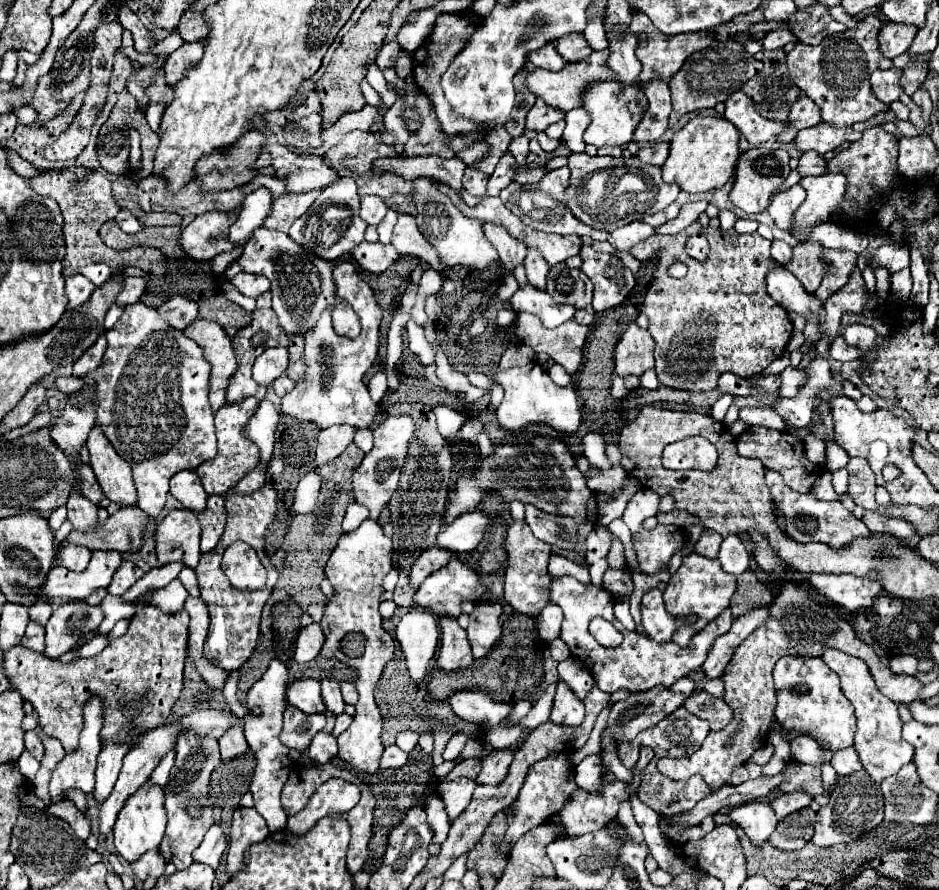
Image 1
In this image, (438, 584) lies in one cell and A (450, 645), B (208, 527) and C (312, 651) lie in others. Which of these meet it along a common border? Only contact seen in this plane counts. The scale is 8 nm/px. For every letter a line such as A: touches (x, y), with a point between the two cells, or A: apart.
A: touches (448, 615)
B: apart
C: apart

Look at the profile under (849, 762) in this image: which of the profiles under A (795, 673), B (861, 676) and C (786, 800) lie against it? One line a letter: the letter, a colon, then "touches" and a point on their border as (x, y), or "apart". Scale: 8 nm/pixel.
A: touches (842, 748)
B: touches (857, 756)
C: apart

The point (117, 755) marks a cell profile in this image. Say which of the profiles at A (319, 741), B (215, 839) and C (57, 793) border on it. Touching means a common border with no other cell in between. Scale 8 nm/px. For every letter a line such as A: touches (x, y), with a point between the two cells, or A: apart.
A: apart
B: apart
C: touches (95, 769)

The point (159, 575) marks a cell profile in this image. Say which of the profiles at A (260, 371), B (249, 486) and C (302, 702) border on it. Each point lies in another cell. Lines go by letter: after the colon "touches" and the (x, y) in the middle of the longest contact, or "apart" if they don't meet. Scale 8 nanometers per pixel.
A: apart
B: apart
C: apart

